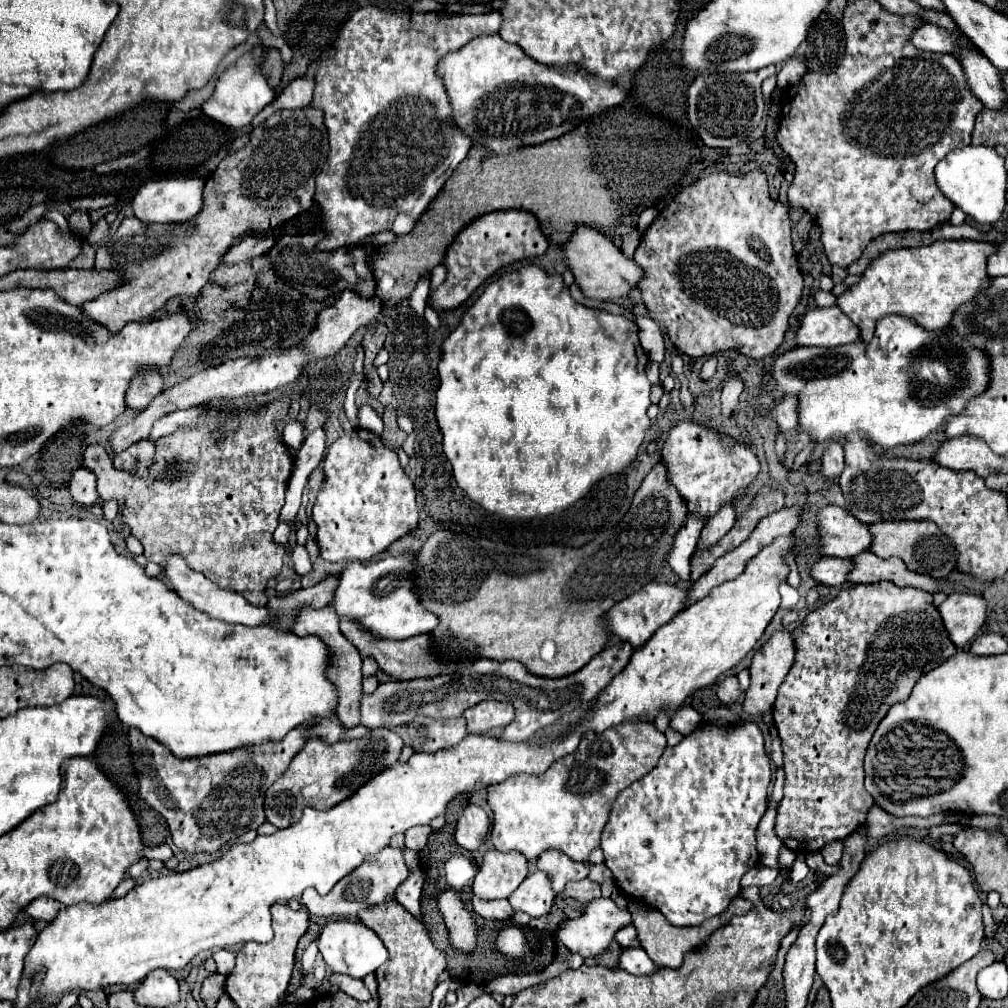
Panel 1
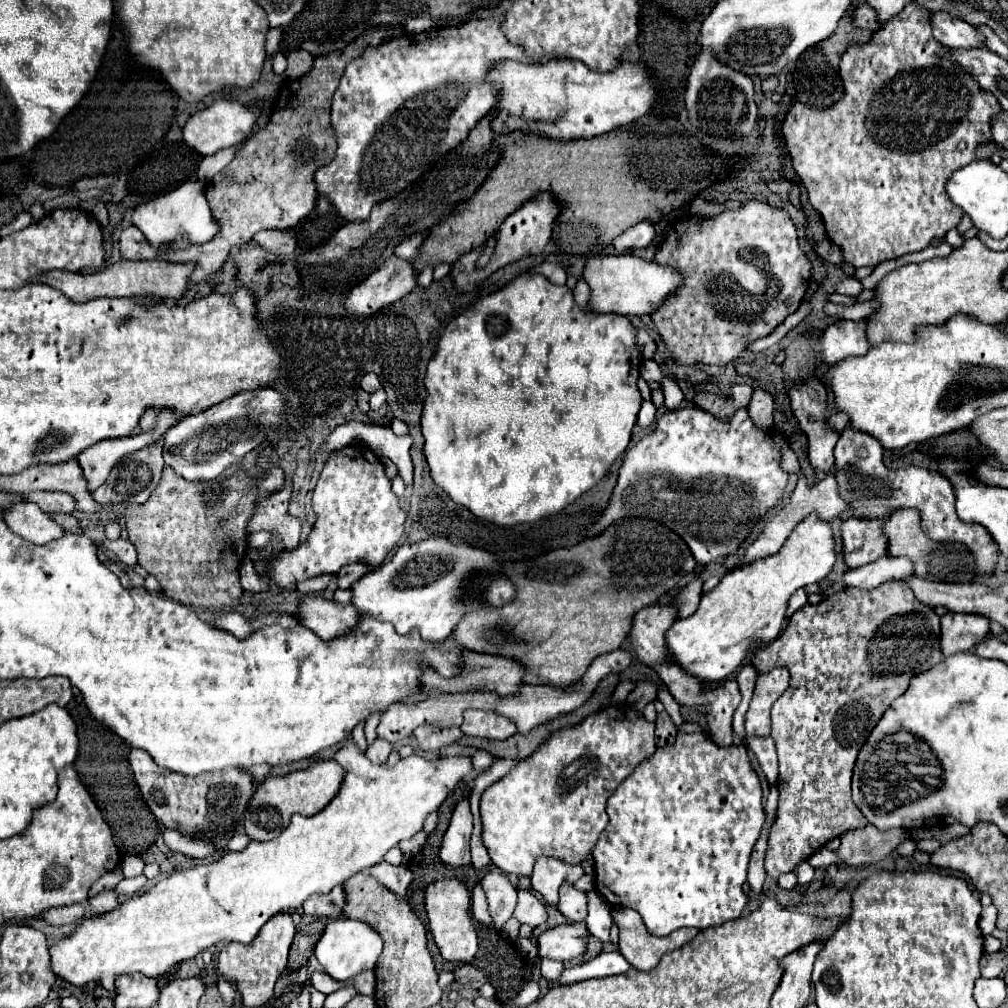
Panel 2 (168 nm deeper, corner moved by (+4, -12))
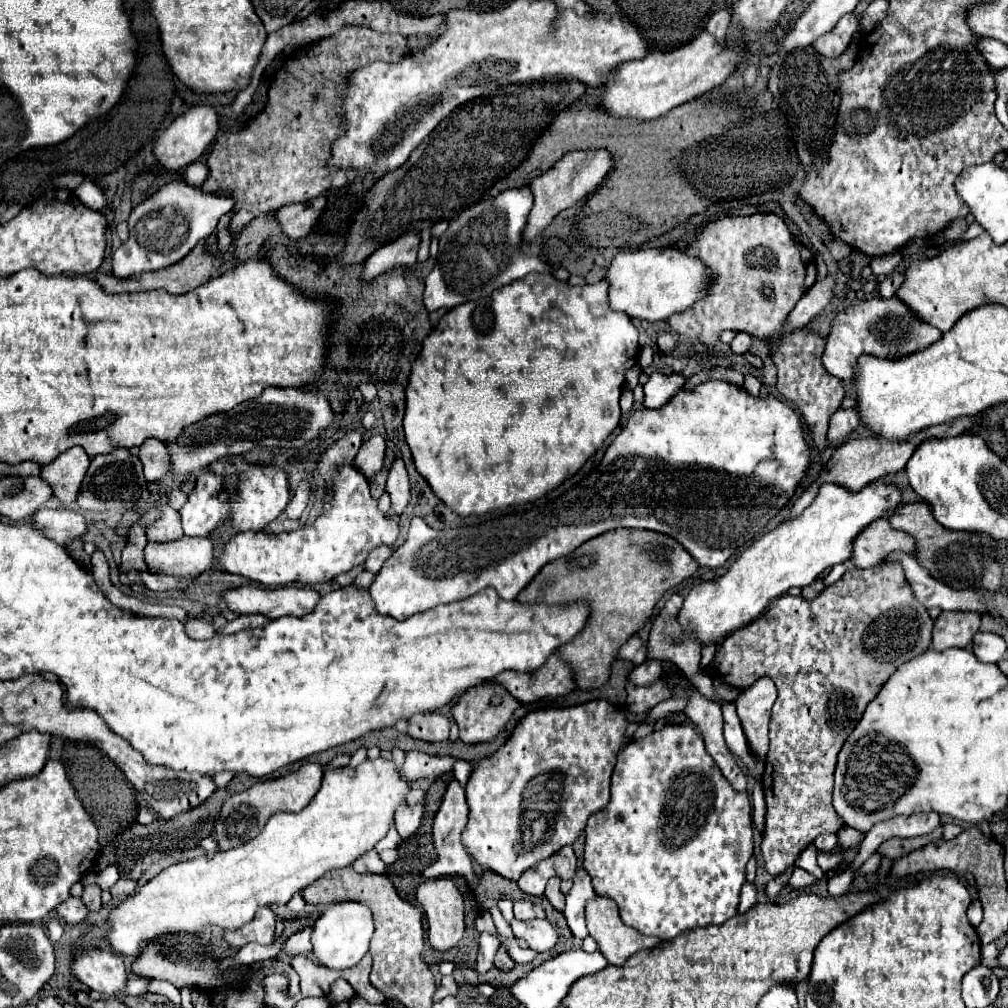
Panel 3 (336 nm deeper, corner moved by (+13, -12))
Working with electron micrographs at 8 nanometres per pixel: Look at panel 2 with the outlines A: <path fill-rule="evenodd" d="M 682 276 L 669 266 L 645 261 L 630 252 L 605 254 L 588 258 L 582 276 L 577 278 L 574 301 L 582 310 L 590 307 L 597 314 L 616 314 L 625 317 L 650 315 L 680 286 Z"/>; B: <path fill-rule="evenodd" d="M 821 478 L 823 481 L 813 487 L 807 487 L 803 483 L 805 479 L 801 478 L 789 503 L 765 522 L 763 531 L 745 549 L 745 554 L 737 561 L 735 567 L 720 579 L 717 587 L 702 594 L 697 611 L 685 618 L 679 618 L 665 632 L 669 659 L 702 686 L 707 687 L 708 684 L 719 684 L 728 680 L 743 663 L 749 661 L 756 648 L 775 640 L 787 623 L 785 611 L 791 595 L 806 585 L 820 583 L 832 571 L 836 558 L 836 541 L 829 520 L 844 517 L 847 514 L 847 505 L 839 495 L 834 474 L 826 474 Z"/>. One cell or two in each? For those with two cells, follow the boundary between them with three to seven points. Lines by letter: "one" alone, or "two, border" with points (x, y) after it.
A: two, border (582, 276), (590, 293), (588, 306)
B: two, border (828, 522), (811, 513), (792, 530), (778, 551), (734, 568)

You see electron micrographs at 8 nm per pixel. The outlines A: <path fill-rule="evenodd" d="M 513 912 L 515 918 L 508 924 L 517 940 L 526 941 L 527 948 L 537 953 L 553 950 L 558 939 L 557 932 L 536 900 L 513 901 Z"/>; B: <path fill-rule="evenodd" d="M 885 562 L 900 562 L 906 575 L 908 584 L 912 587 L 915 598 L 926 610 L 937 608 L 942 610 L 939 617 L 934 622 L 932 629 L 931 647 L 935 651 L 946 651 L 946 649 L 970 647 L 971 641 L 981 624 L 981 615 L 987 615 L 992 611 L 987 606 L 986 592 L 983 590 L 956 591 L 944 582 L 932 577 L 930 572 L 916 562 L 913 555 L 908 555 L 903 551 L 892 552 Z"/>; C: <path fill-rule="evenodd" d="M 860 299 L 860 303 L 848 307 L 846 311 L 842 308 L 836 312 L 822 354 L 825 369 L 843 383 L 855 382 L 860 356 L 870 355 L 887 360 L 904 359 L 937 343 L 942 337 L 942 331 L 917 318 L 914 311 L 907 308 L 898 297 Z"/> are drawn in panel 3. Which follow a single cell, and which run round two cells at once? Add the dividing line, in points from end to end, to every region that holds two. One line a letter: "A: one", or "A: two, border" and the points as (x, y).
A: two, border (514, 918), (522, 920), (544, 918)
B: two, border (942, 610), (971, 610), (980, 615)
C: one

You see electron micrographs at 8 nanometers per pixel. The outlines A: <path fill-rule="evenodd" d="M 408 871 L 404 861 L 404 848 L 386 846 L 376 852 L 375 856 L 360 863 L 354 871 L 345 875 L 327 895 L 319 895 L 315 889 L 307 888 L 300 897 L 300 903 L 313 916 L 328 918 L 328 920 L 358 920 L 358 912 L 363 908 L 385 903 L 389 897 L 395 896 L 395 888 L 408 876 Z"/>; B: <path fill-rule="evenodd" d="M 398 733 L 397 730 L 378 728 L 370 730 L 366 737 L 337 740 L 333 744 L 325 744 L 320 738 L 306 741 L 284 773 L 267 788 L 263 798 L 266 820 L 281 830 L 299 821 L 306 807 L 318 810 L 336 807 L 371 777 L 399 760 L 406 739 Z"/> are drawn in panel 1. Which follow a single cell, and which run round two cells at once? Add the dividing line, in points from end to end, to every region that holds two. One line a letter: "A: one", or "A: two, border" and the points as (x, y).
A: one
B: one

